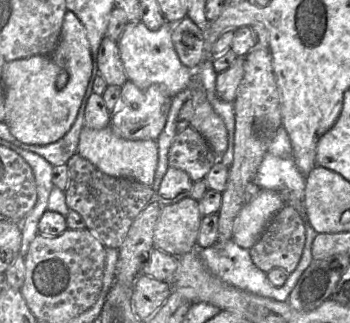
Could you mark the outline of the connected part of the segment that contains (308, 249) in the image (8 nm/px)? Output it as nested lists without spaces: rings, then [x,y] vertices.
[[[303,206],[303,215],[306,226],[306,243],[303,249],[303,253],[298,263],[296,269],[288,275],[288,278],[285,284],[281,287],[273,286],[267,278],[267,273],[260,270],[252,261],[249,250],[241,248],[238,246],[233,239],[228,240],[226,243],[218,243],[216,242],[214,245],[208,248],[199,248],[199,253],[202,258],[203,263],[206,265],[208,270],[215,276],[219,277],[224,282],[237,287],[241,290],[271,298],[280,302],[285,302],[288,300],[289,295],[298,280],[300,279],[303,272],[308,268],[311,264],[312,257],[312,244],[315,237],[318,233],[312,228],[309,223],[307,214],[304,210]]]

